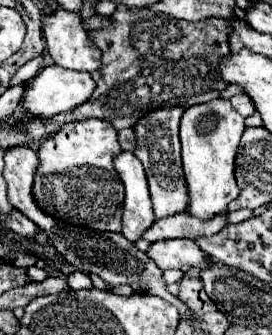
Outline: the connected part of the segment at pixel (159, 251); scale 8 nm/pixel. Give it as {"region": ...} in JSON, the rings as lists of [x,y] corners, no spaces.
{"region":[[[159,240],[153,242],[147,250],[149,258],[155,260],[155,264],[161,270],[181,270],[185,264],[191,268],[209,268],[213,266],[213,258],[205,256],[199,246],[195,246],[193,240]]]}

